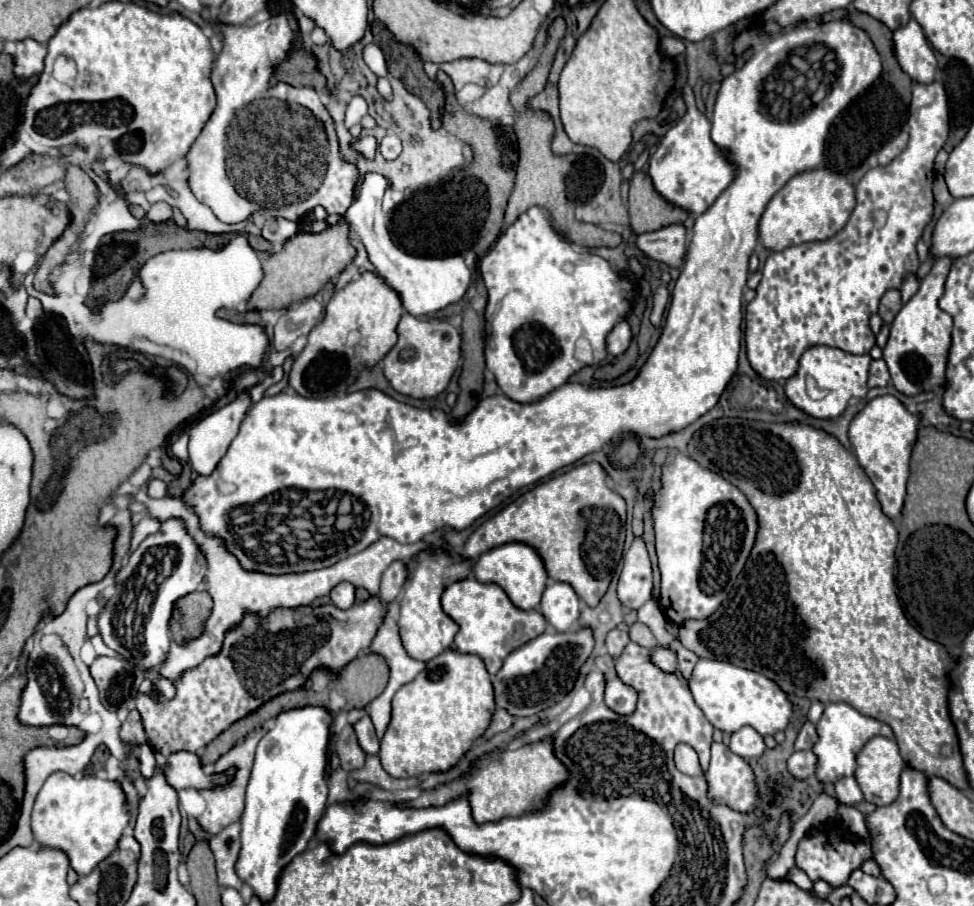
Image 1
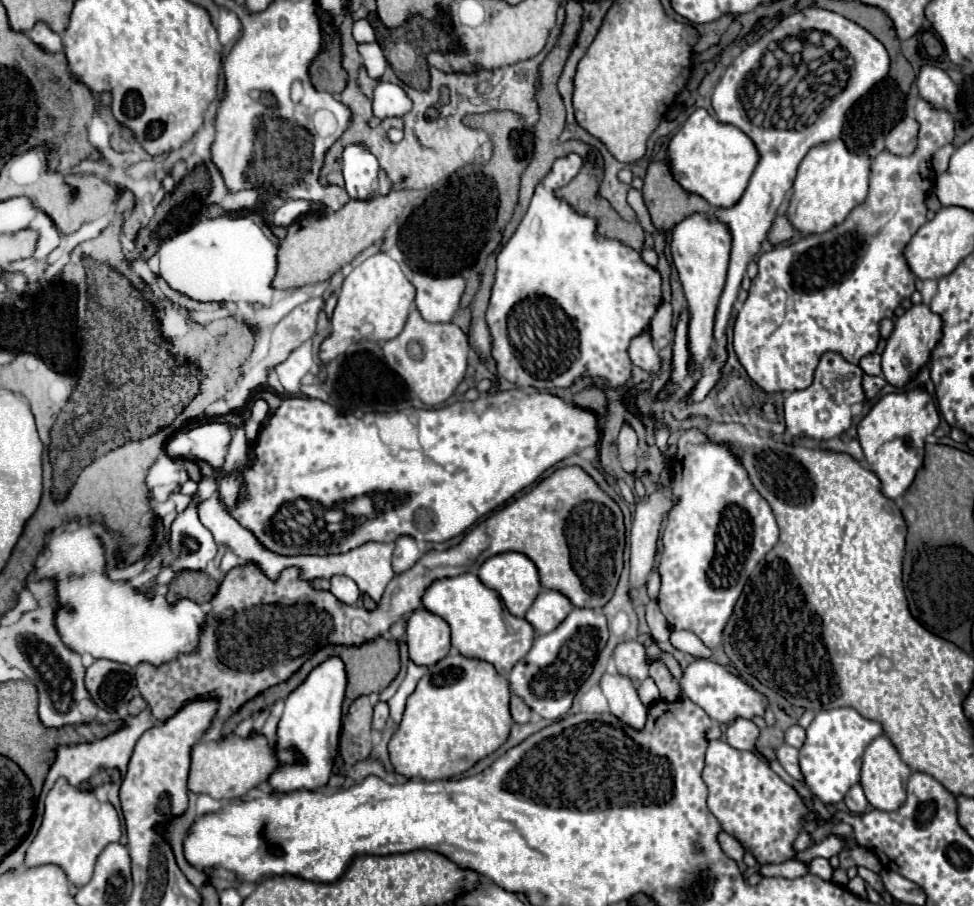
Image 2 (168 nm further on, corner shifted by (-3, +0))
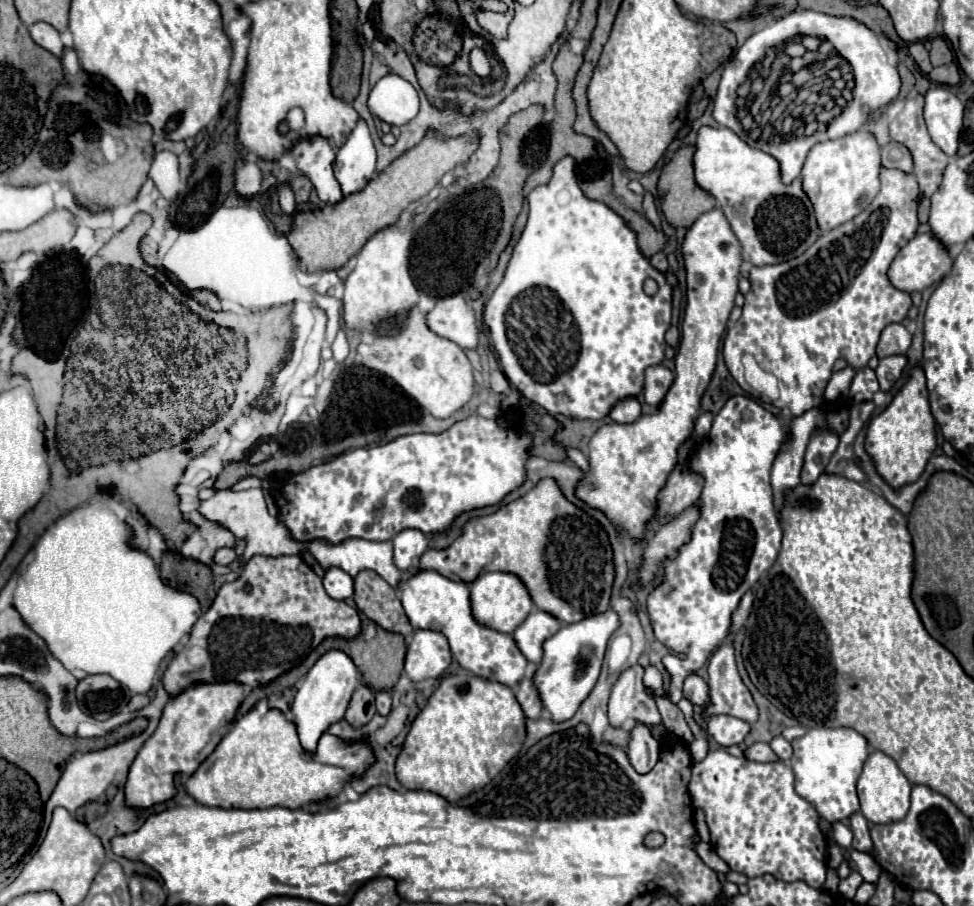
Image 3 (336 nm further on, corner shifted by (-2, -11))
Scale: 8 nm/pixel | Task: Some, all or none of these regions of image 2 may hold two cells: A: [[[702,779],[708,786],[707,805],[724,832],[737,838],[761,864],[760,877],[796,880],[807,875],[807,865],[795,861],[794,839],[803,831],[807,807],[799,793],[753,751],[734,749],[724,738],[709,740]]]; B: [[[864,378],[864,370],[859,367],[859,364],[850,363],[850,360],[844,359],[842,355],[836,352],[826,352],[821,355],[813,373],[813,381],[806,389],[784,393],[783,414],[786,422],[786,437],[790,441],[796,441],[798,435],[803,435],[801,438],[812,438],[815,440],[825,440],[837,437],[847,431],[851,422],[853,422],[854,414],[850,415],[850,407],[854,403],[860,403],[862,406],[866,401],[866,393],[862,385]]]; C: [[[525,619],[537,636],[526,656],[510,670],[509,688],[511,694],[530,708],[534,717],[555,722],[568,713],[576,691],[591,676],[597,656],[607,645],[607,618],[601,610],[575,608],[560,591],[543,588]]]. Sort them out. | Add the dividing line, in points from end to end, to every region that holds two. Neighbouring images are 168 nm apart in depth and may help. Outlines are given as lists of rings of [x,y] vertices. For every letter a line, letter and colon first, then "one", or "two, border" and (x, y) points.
A: two, border (793, 859), (790, 858), (782, 862), (761, 865)
B: one
C: two, border (574, 607), (552, 630), (537, 635)

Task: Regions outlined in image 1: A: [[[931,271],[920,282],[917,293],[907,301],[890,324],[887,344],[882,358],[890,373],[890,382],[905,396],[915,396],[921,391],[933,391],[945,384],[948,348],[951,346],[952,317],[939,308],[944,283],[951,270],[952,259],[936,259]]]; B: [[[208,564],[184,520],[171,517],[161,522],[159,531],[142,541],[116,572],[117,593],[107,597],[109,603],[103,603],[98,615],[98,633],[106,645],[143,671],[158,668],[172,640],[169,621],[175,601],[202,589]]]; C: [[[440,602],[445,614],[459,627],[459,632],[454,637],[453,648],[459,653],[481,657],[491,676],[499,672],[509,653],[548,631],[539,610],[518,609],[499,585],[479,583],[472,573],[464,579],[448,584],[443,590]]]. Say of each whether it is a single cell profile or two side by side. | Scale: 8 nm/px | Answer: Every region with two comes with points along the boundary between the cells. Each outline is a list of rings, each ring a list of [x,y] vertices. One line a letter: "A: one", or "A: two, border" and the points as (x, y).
A: one
B: one
C: one

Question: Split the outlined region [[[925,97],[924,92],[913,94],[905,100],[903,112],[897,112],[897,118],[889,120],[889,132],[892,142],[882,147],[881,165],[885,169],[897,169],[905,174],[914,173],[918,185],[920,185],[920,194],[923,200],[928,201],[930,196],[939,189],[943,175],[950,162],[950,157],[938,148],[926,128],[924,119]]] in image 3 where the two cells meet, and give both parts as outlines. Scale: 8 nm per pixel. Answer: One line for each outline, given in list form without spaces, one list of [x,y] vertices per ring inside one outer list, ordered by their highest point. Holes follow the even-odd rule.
[[[920,91],[918,94],[913,94],[905,100],[905,106],[903,106],[903,112],[897,112],[897,118],[889,120],[889,132],[892,141],[900,142],[900,144],[907,146],[912,154],[914,162],[914,176],[917,179],[918,185],[920,185],[920,194],[923,200],[928,201],[930,196],[939,189],[941,181],[943,181],[943,175],[950,162],[950,157],[943,153],[941,148],[938,148],[926,128],[924,119],[924,106],[925,97],[924,92]]]
[[[889,142],[882,147],[881,165],[885,169],[897,169],[905,174],[914,173],[914,162],[909,148],[900,142]]]

